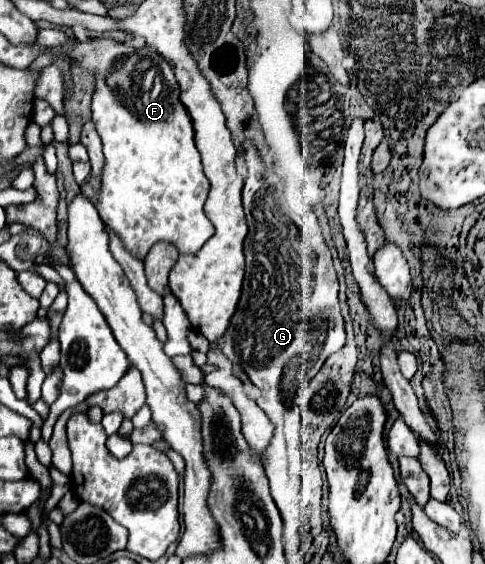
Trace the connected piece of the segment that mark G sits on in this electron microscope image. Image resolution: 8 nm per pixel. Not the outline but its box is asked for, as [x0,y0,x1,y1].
[219,143,345,459]

